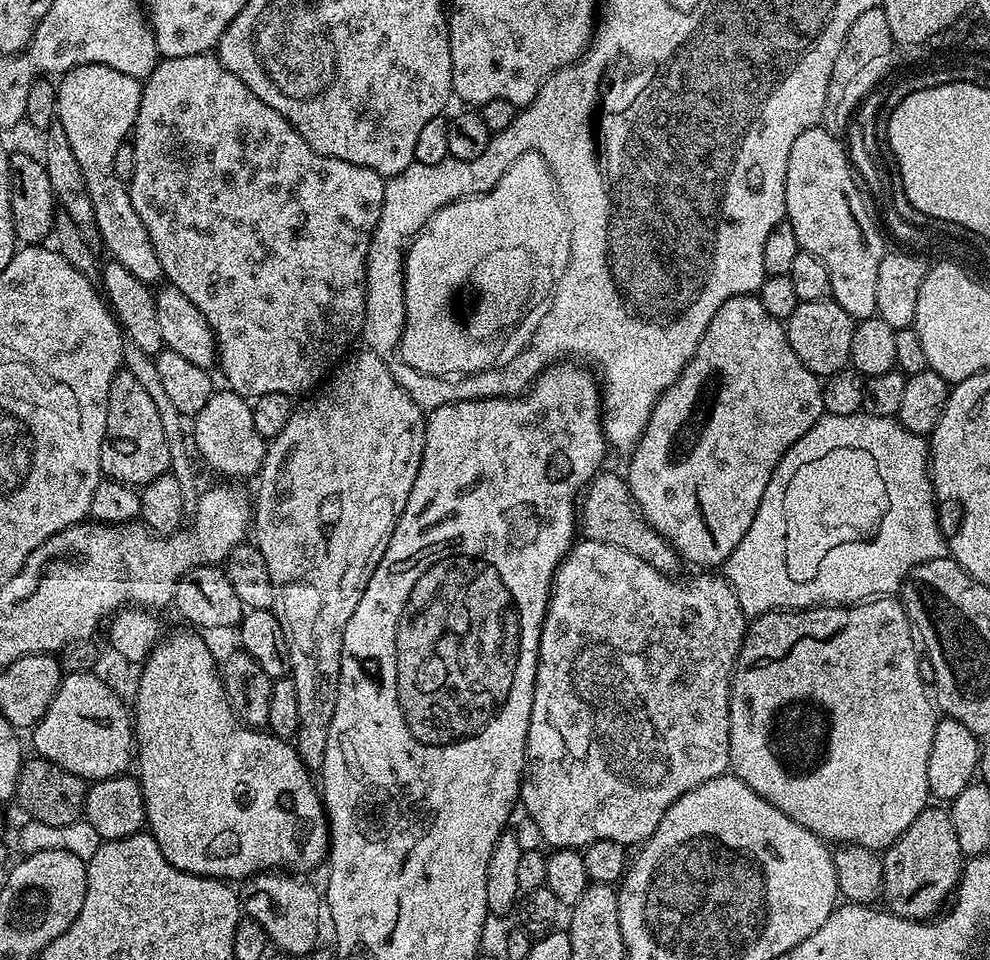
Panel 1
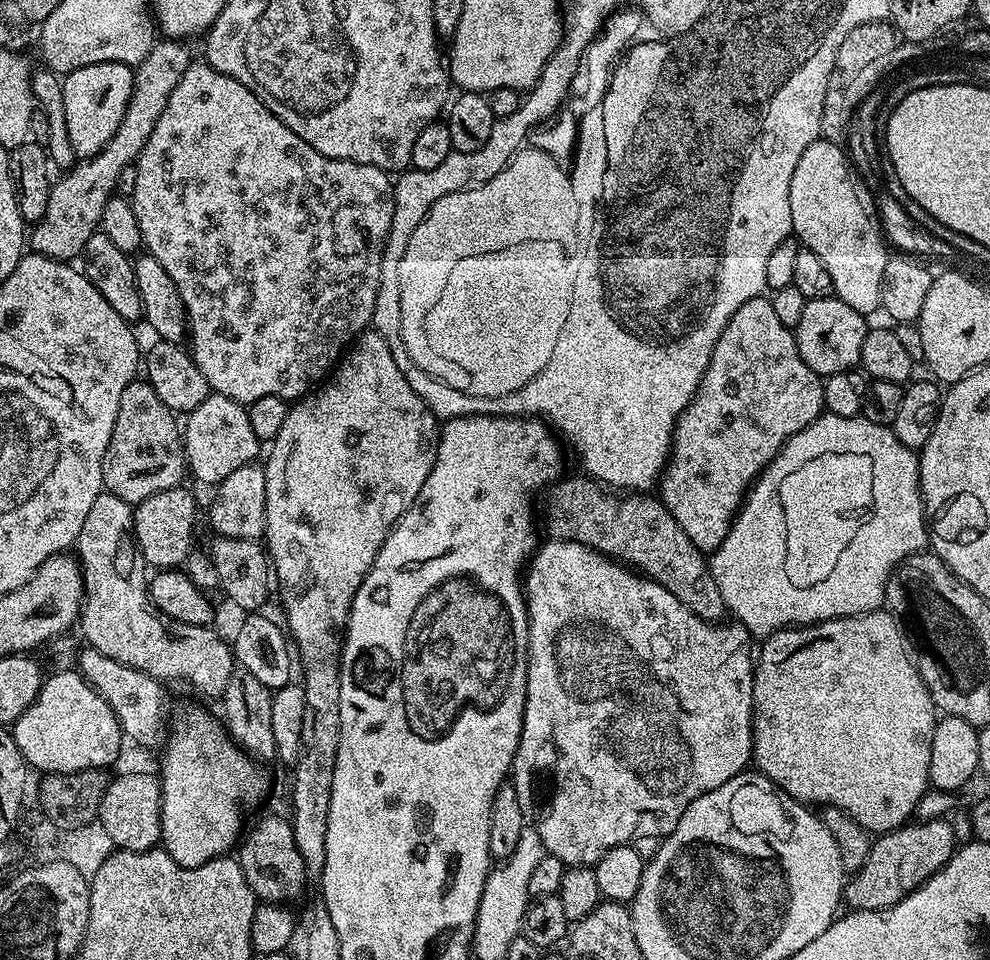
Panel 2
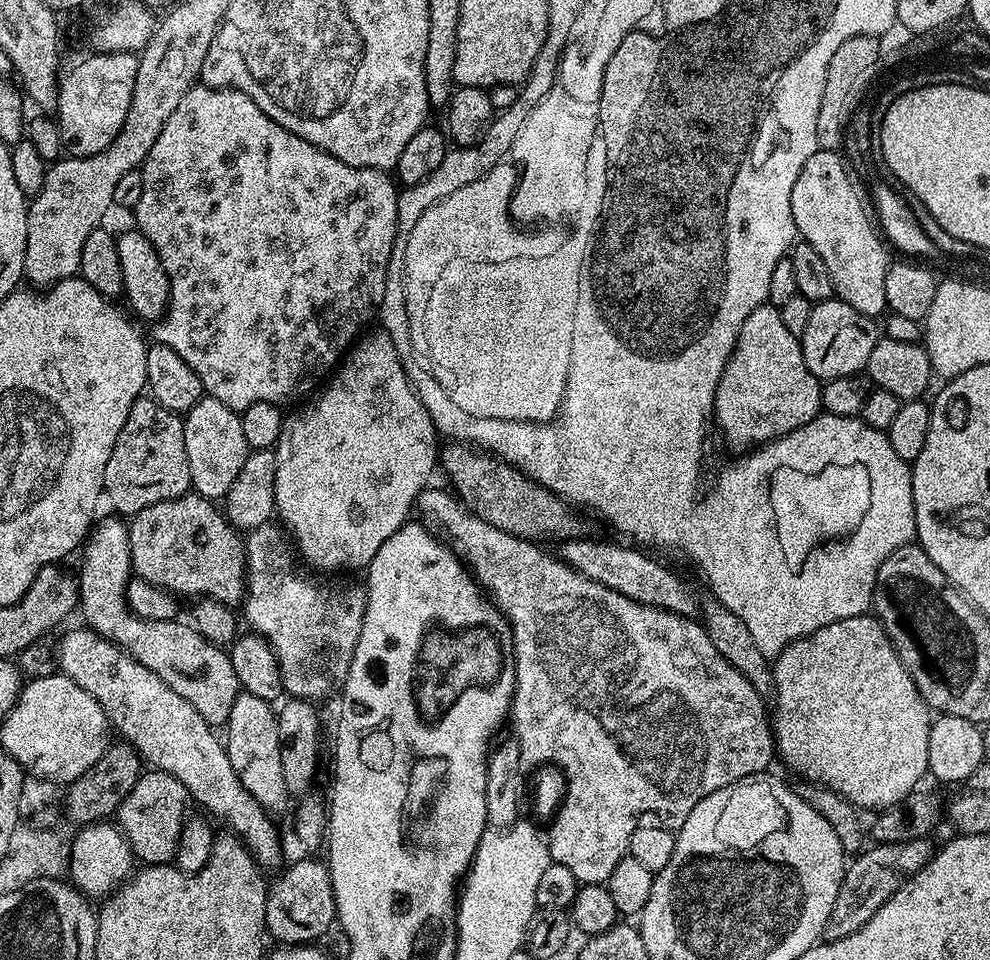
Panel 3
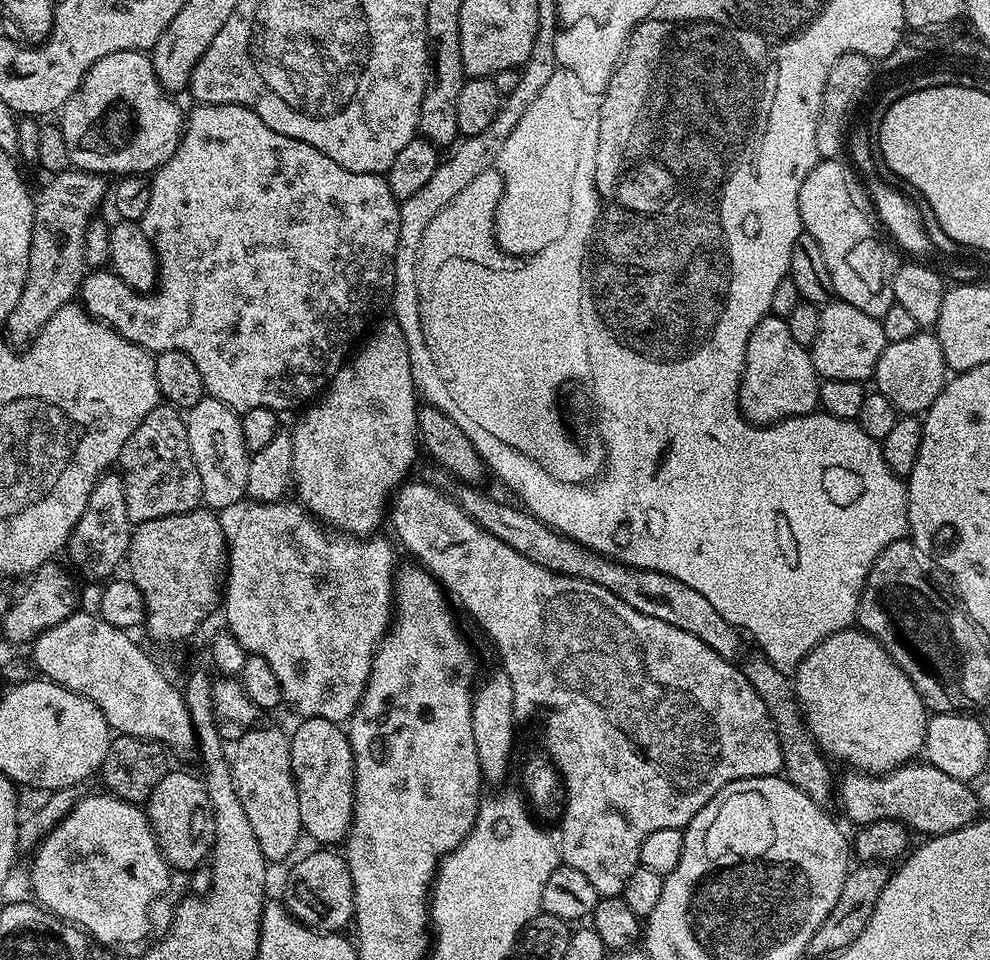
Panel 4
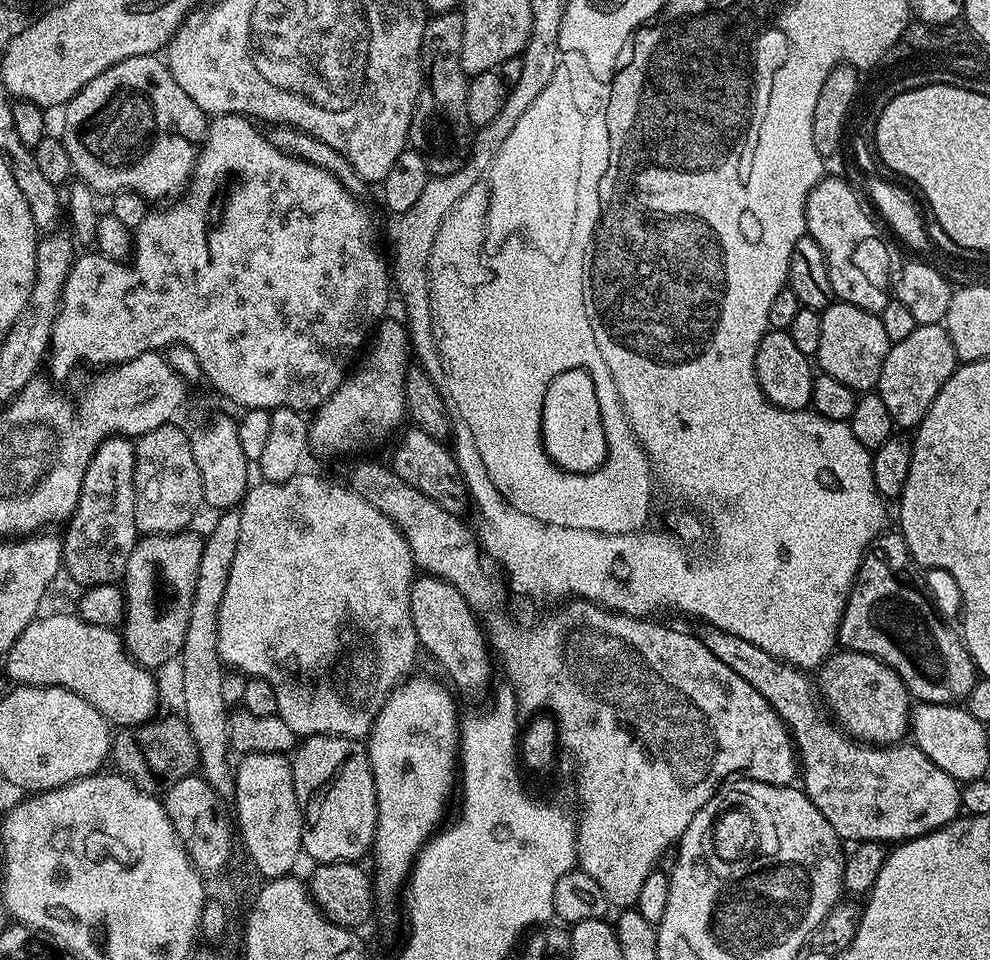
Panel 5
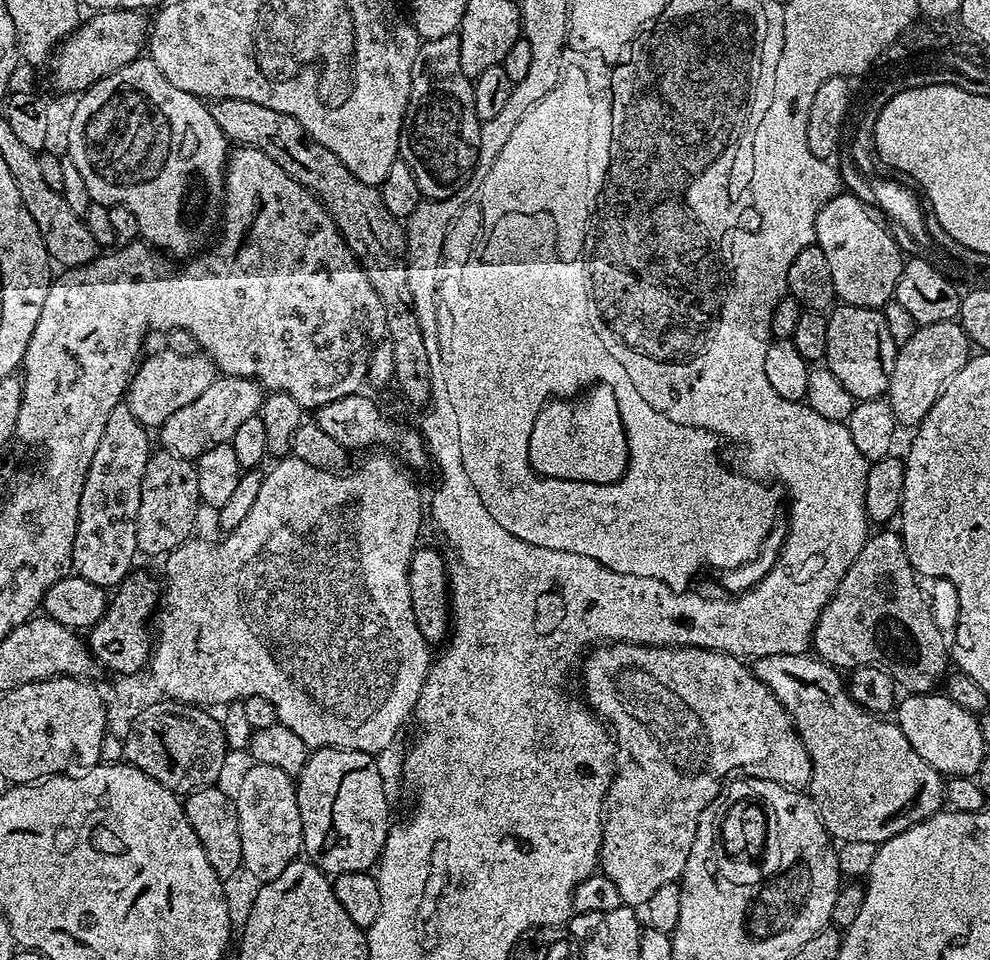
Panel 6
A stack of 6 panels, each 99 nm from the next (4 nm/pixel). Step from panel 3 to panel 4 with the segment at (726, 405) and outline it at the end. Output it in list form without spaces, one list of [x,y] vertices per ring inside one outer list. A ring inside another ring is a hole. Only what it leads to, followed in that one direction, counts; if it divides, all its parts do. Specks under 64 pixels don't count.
[[[767,315],[754,326],[746,346],[744,376],[740,382],[740,412],[749,424],[779,424],[788,416],[805,416],[817,411],[820,380],[809,349],[790,338],[790,326],[783,316]]]

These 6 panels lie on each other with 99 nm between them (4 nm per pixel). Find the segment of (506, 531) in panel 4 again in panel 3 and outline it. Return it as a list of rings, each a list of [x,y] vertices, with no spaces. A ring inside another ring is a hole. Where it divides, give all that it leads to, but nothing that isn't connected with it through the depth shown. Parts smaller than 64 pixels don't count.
[[[577,538],[566,540],[559,545],[558,555],[565,560],[578,574],[622,594],[639,604],[670,610],[679,616],[695,617],[698,612],[698,600],[688,589],[688,584],[676,572],[671,572],[664,564],[655,560],[655,555],[636,546],[611,544],[608,540],[588,540]]]

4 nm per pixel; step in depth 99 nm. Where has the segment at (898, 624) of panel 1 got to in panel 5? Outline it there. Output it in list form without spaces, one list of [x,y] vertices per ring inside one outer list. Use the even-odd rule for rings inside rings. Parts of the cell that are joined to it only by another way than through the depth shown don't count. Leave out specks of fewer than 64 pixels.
[[[847,650],[833,651],[832,655],[818,669],[818,688],[828,699],[827,707],[837,724],[849,736],[866,744],[891,746],[903,741],[910,732],[910,693],[902,678],[890,666],[886,666],[878,658],[865,652],[850,652]]]

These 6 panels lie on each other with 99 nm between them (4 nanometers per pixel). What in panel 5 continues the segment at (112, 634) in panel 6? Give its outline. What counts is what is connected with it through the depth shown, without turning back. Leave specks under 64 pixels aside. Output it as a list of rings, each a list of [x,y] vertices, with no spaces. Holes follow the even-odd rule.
[[[192,530],[171,532],[169,536],[137,539],[126,563],[124,589],[124,649],[141,668],[157,670],[179,657],[186,642],[186,626],[194,602],[198,564],[202,562],[203,539]]]

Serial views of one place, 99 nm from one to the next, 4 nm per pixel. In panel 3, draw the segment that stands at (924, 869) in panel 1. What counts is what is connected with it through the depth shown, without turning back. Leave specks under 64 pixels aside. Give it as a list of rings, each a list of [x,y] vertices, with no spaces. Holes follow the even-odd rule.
[[[927,839],[893,844],[873,843],[865,847],[855,857],[856,860],[844,869],[842,886],[838,886],[838,898],[834,898],[834,910],[830,910],[830,918],[826,918],[823,939],[825,941],[846,938],[852,932],[857,932],[894,893],[916,873],[922,870],[932,860],[934,848],[928,845]]]

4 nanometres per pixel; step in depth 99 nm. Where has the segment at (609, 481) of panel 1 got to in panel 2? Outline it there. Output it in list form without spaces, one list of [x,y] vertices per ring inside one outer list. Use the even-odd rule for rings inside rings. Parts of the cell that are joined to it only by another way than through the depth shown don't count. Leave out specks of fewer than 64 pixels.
[[[584,474],[579,475],[573,480],[561,479],[547,489],[548,501],[544,504],[544,516],[542,512],[543,523],[544,520],[548,523],[547,535],[554,540],[578,542],[617,562],[623,562],[670,590],[670,594],[674,594],[674,598],[678,598],[678,602],[682,602],[694,614],[698,614],[698,618],[709,622],[723,621],[726,616],[724,599],[718,590],[718,582],[714,582],[705,553],[700,552],[698,546],[690,542],[690,538],[686,538],[686,530],[682,530],[680,523],[669,514],[663,503],[652,494],[617,494],[600,481]]]

